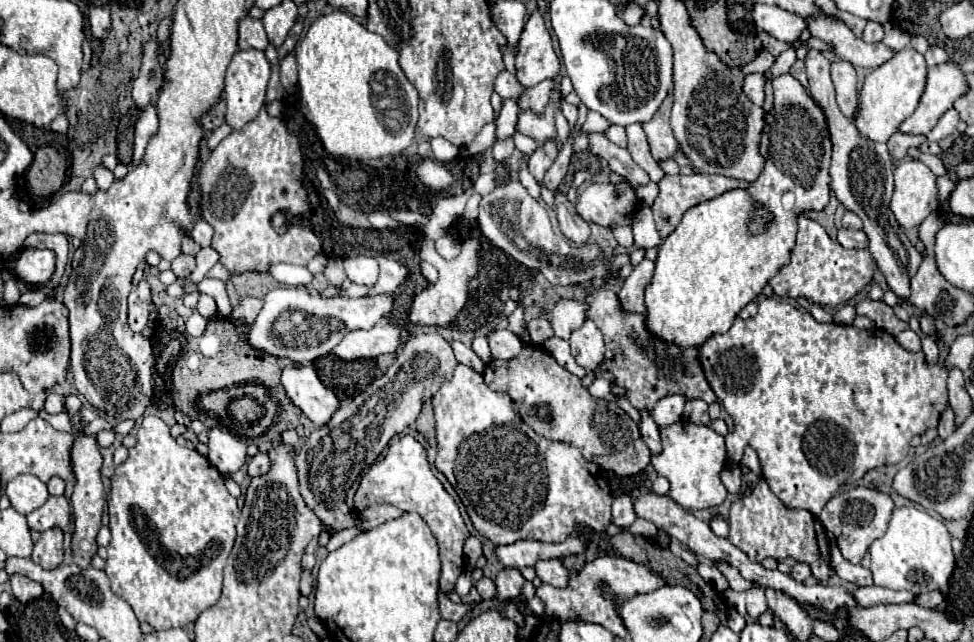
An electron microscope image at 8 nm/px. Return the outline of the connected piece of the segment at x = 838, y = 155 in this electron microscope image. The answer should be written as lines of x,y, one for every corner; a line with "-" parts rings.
809,49
805,57
807,67
807,79
809,79
809,93
811,97
825,109
831,143
833,143
833,161
831,161
831,191
837,195
837,199
863,221
863,231
869,237
869,249
871,255
877,261
879,271
885,275
885,281
889,289
907,301
909,297
909,281
917,273
921,255
913,247
913,243
907,239
901,225
897,225
891,209
889,209
889,197
893,193
893,159
889,155
889,149
885,143
877,143
871,139
865,139
853,121
849,121
835,103
835,87
831,81
831,63
823,57
821,51

